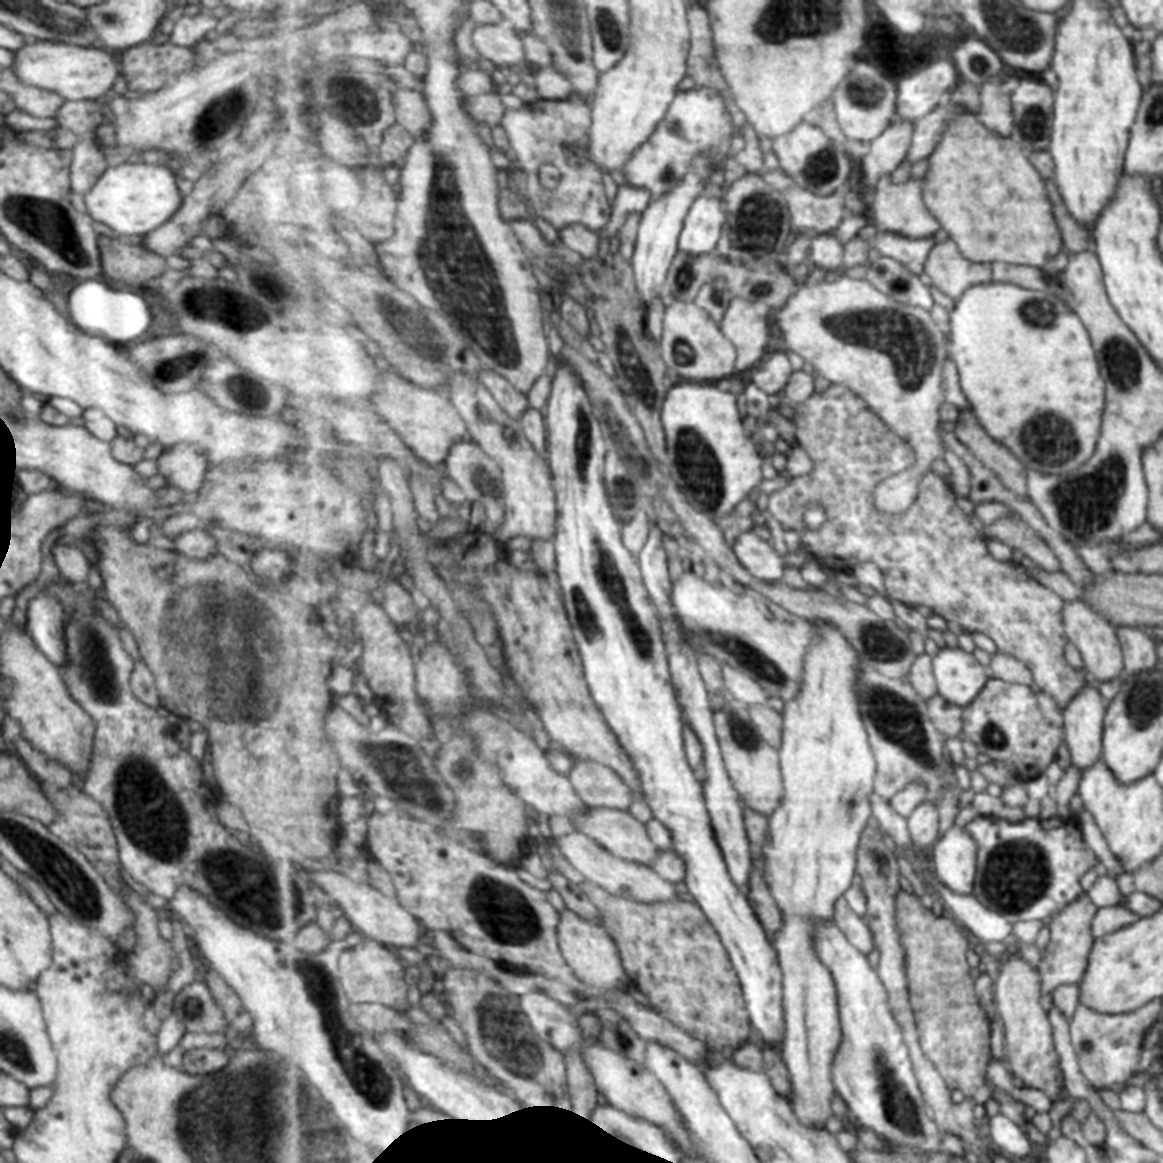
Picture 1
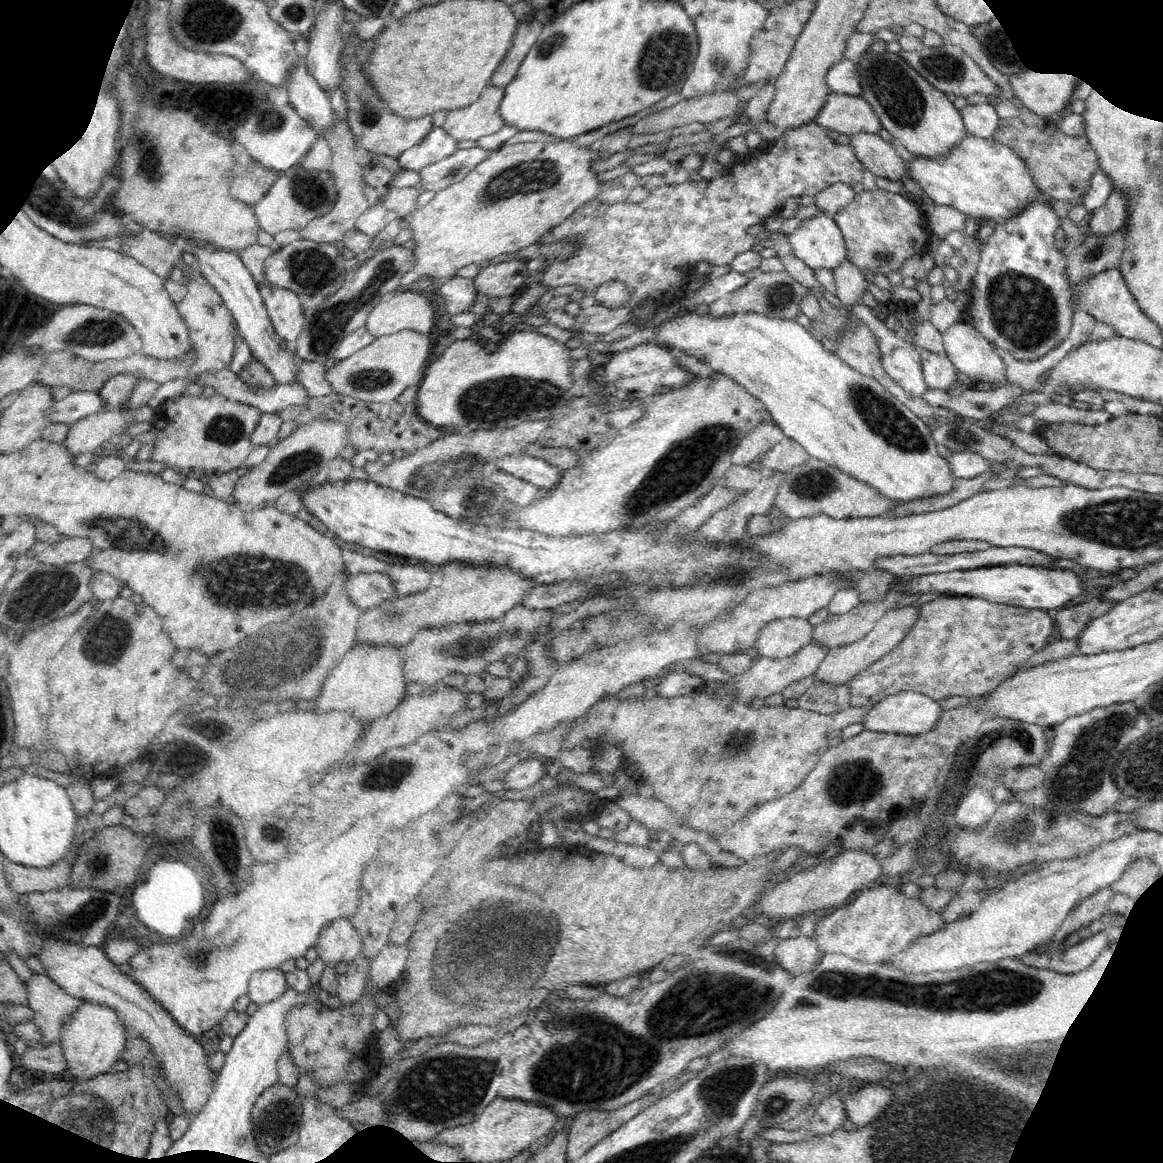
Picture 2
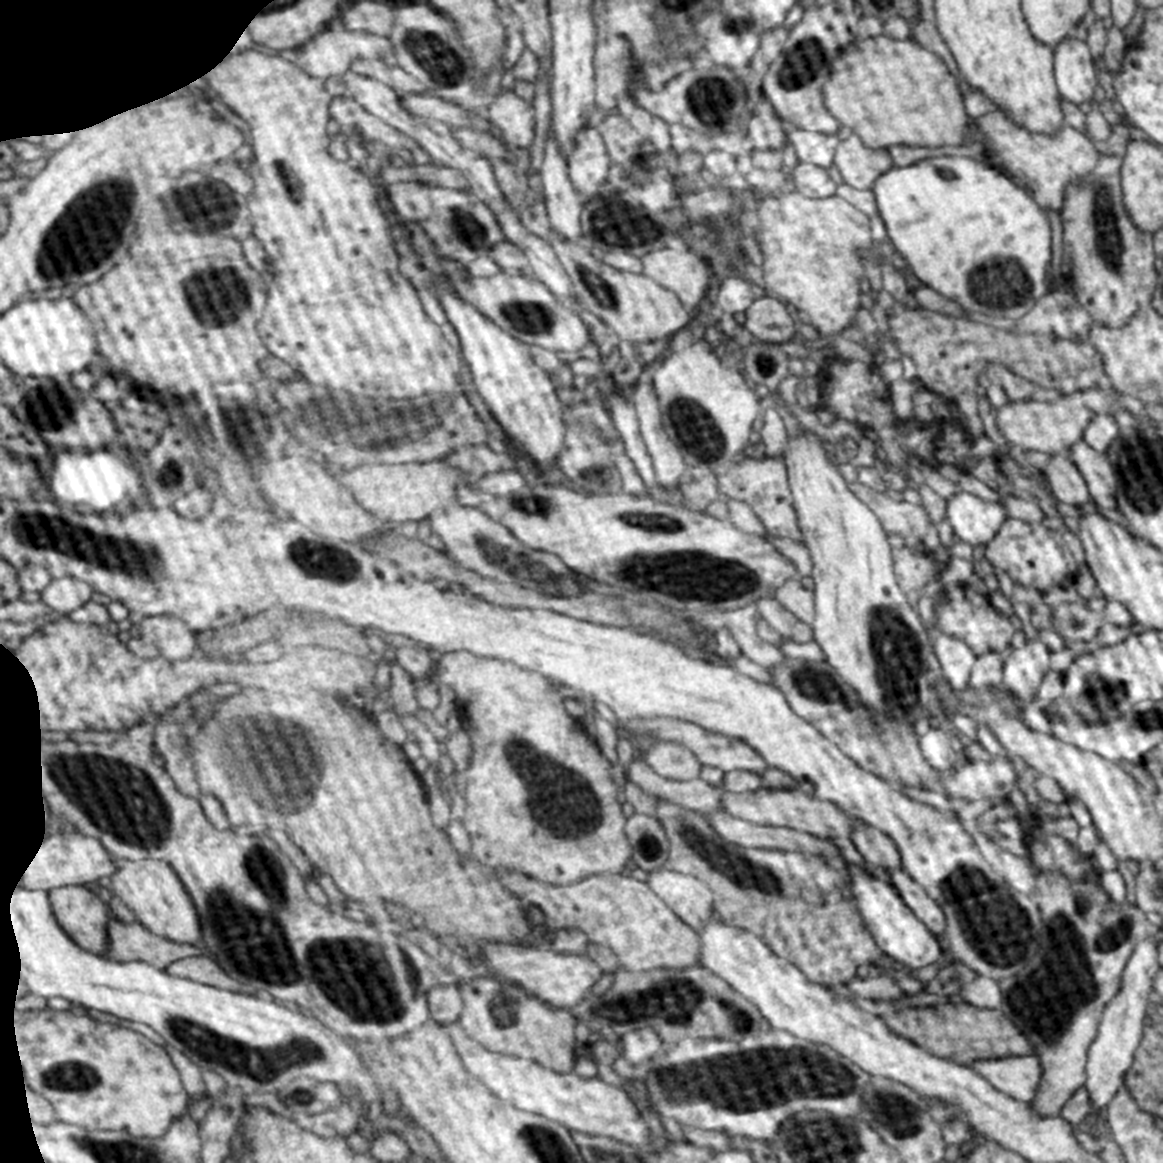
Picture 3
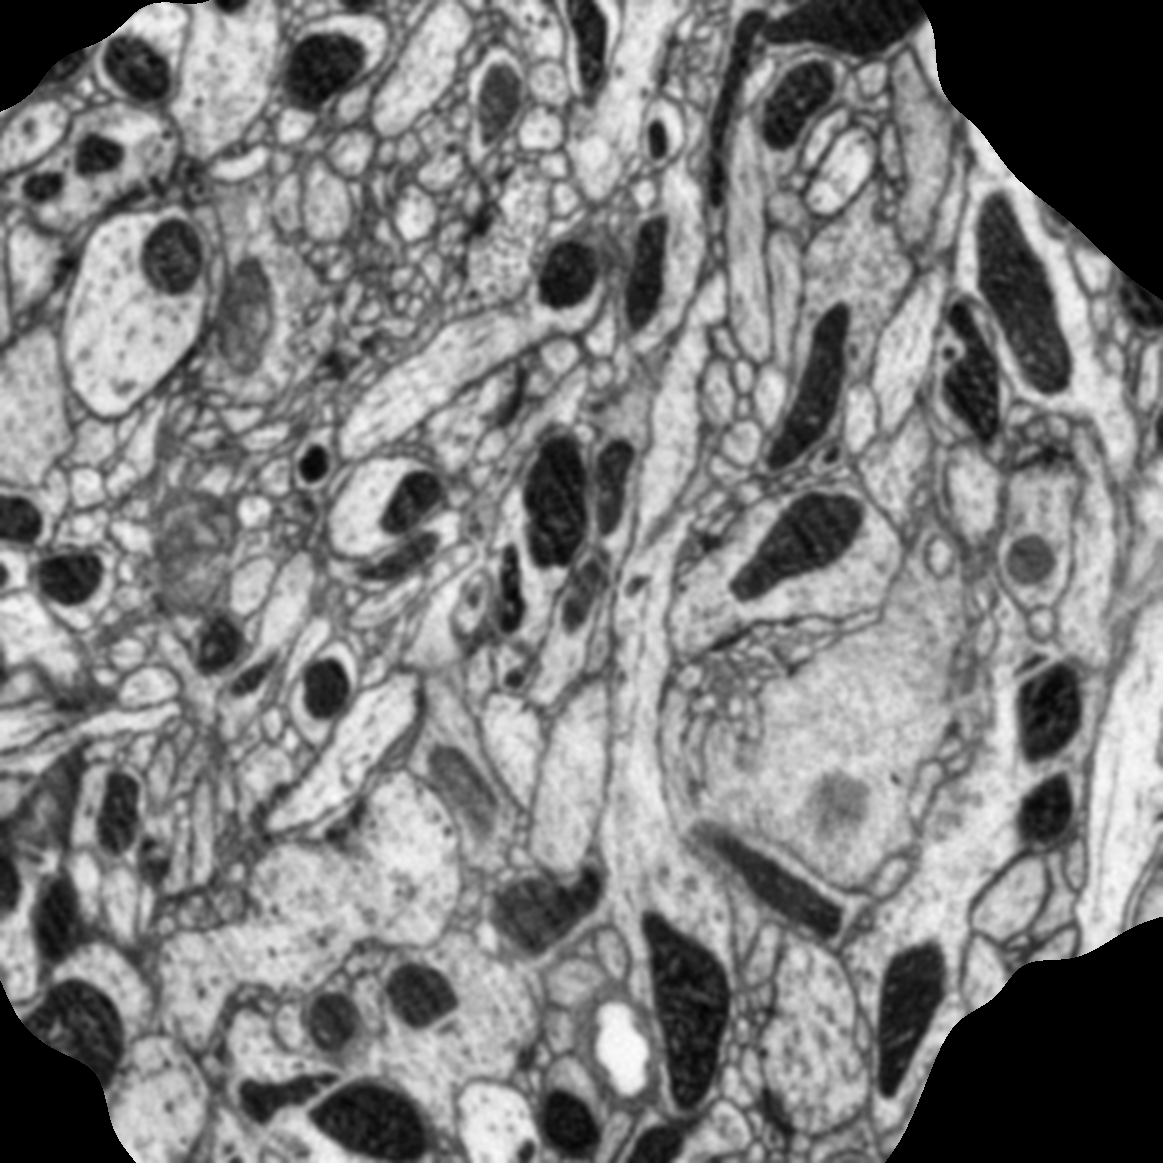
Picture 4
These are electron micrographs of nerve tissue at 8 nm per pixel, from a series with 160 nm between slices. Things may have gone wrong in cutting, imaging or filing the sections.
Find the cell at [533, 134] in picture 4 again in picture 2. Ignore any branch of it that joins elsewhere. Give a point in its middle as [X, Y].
[972, 352]

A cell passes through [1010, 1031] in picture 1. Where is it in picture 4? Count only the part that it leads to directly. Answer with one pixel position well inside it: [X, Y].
[601, 133]

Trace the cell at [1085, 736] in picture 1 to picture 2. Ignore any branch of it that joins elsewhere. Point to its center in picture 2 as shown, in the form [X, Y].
[876, 156]

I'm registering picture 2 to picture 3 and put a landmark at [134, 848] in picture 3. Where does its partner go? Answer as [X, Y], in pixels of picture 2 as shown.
[469, 1112]

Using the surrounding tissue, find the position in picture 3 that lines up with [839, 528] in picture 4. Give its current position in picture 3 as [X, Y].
[562, 834]

